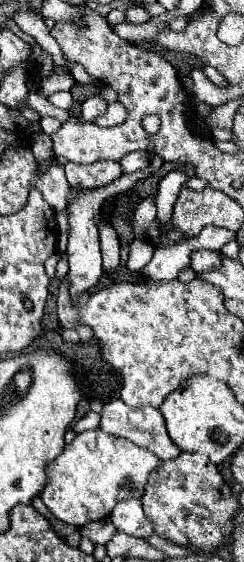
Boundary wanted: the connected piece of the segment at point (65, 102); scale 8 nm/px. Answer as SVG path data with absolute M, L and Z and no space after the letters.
M65 91L65 93L53 93L53 95L49 97L49 101L51 101L55 107L67 109L67 111L73 107L73 97L71 97L69 91Z

